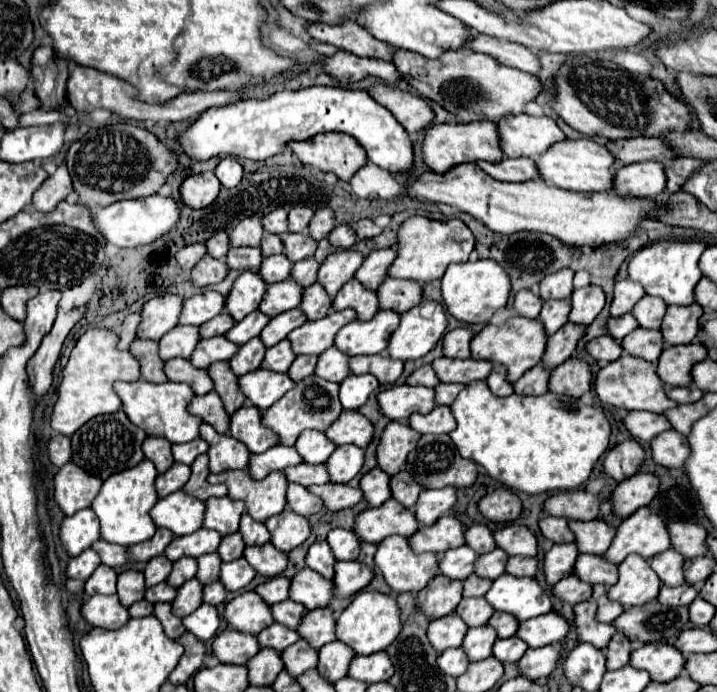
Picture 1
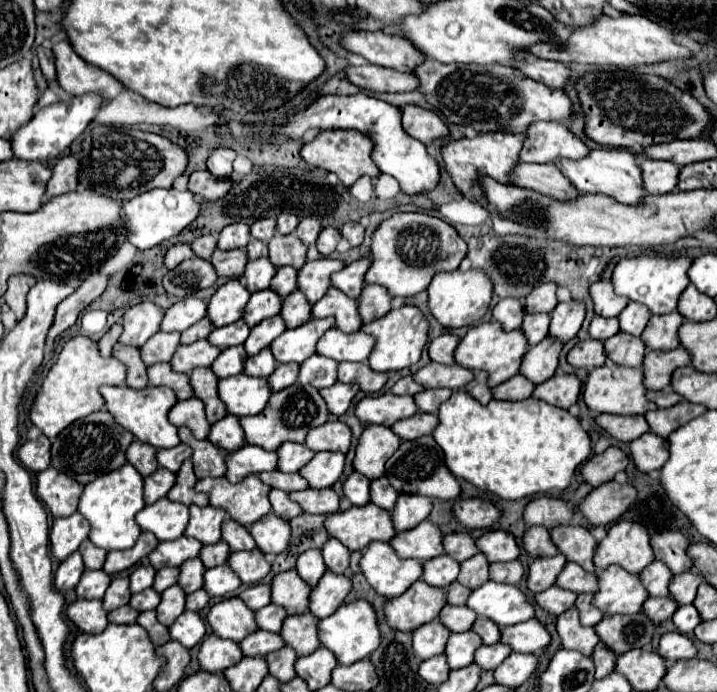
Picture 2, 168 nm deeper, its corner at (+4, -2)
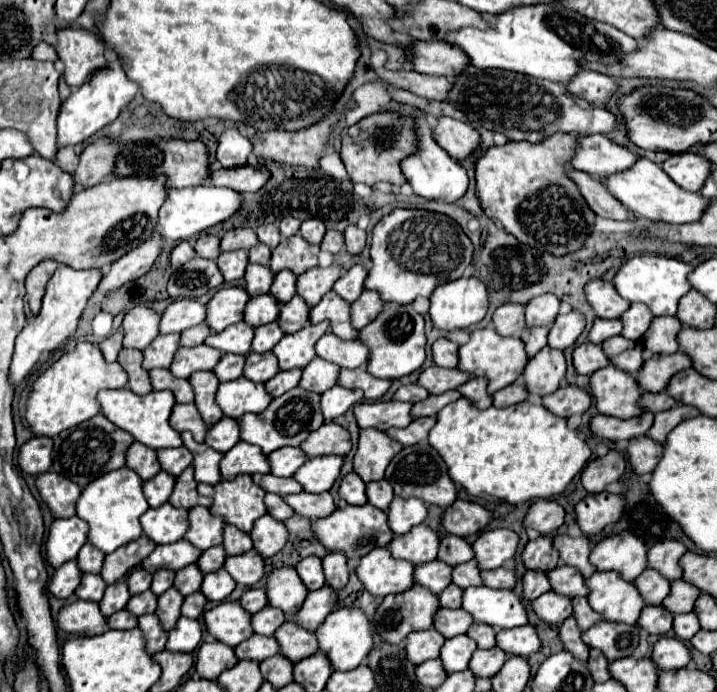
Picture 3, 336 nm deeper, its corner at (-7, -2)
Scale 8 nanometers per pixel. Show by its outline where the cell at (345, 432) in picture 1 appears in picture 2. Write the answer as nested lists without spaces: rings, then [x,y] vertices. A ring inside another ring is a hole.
[[[341,421],[325,423],[325,425],[309,431],[309,435],[305,439],[305,445],[309,449],[313,449],[315,453],[319,453],[319,451],[347,453],[349,445],[351,445],[351,429]]]

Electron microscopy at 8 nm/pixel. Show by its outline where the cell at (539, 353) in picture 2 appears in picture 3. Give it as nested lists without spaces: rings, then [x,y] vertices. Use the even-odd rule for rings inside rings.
[[[544,347],[528,361],[524,369],[524,383],[528,385],[528,391],[532,395],[544,397],[562,385],[564,375],[566,375],[564,353],[560,349]]]

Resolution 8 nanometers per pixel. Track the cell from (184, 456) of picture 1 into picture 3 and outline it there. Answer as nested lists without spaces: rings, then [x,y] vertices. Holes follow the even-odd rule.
[[[182,445],[182,447],[176,447],[176,449],[162,449],[158,451],[158,461],[162,465],[162,469],[166,473],[172,473],[172,475],[180,475],[190,463],[192,463],[192,453]]]

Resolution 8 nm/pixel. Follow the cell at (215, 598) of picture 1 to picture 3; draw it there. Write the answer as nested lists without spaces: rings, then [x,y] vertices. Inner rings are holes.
[[[198,591],[198,593],[192,593],[184,599],[184,605],[182,605],[182,615],[184,617],[192,617],[192,619],[198,619],[202,613],[204,613],[204,605],[206,605],[206,597]]]

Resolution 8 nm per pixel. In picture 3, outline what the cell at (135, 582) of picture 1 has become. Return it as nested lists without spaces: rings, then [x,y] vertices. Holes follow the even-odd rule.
[[[120,579],[120,581],[112,583],[112,585],[108,585],[108,589],[106,589],[106,593],[104,593],[102,601],[100,601],[100,609],[102,609],[104,617],[110,617],[112,613],[124,609],[126,603],[130,601],[130,597],[132,595],[128,591],[126,579]]]

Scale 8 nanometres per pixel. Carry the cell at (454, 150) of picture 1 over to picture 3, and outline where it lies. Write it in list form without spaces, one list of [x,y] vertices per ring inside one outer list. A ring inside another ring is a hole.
[[[556,133],[546,137],[540,143],[528,141],[508,141],[506,145],[490,147],[480,153],[476,159],[476,195],[480,199],[480,207],[490,219],[496,219],[504,225],[508,233],[512,233],[520,243],[544,249],[552,255],[564,255],[580,249],[590,235],[594,225],[594,213],[588,209],[586,201],[580,197],[580,191],[566,177],[568,159],[574,153],[574,137]]]

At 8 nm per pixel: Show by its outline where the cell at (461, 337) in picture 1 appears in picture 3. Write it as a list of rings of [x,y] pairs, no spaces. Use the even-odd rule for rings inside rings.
[[[446,337],[434,341],[434,345],[432,345],[434,363],[438,367],[446,367],[446,369],[456,367],[458,365],[458,347],[460,347],[458,343],[454,343],[454,341],[446,339]]]

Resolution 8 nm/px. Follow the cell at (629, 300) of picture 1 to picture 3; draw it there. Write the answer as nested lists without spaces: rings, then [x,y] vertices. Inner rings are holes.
[[[594,279],[586,285],[586,299],[600,319],[616,319],[630,307],[630,303],[618,295],[614,283],[602,279]]]

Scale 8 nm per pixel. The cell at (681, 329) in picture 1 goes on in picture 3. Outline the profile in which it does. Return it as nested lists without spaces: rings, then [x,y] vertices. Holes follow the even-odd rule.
[[[654,317],[648,333],[644,335],[644,349],[650,349],[652,353],[676,353],[680,349],[680,329],[682,323],[678,317]]]

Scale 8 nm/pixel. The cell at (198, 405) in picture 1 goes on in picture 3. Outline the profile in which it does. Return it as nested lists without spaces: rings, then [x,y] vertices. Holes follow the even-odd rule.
[[[190,403],[190,405],[176,405],[174,411],[172,411],[172,417],[170,417],[170,425],[176,431],[180,431],[180,433],[182,431],[190,431],[198,443],[204,441],[206,433],[208,433],[208,425],[202,421],[200,411],[196,409],[194,403]]]

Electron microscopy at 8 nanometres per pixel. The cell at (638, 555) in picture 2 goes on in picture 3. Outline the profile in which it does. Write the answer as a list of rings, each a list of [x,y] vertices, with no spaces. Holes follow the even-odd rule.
[[[630,531],[602,539],[592,551],[592,563],[600,571],[620,571],[628,581],[634,581],[648,567],[648,547]]]

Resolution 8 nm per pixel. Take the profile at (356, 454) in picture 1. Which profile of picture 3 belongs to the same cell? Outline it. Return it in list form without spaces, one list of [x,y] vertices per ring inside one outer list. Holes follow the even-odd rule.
[[[320,455],[316,459],[308,459],[296,473],[294,479],[308,493],[330,491],[330,487],[340,477],[340,469],[344,465],[344,457],[340,455]]]

